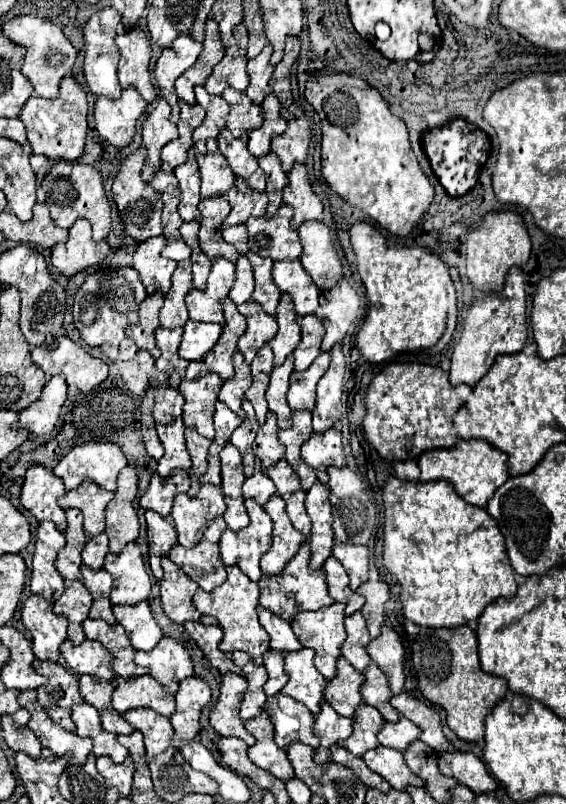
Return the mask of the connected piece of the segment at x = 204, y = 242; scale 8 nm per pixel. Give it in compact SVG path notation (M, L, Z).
M225 197L223 199L207 199L207 201L199 203L199 213L201 213L199 245L211 261L215 261L217 257L225 257L235 263L239 257L235 247L225 243L221 237L221 225L223 225L225 217L229 215L229 211L231 211L231 207Z

